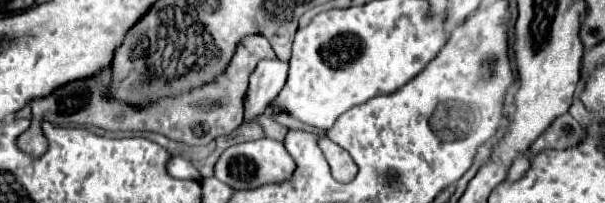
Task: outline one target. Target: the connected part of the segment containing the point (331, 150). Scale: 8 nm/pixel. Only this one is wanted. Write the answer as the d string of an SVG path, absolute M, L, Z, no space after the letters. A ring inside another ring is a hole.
M321 140L319 144L321 144L321 150L323 150L323 154L331 166L333 178L339 182L351 182L357 176L353 158L343 148L333 144L331 140Z

